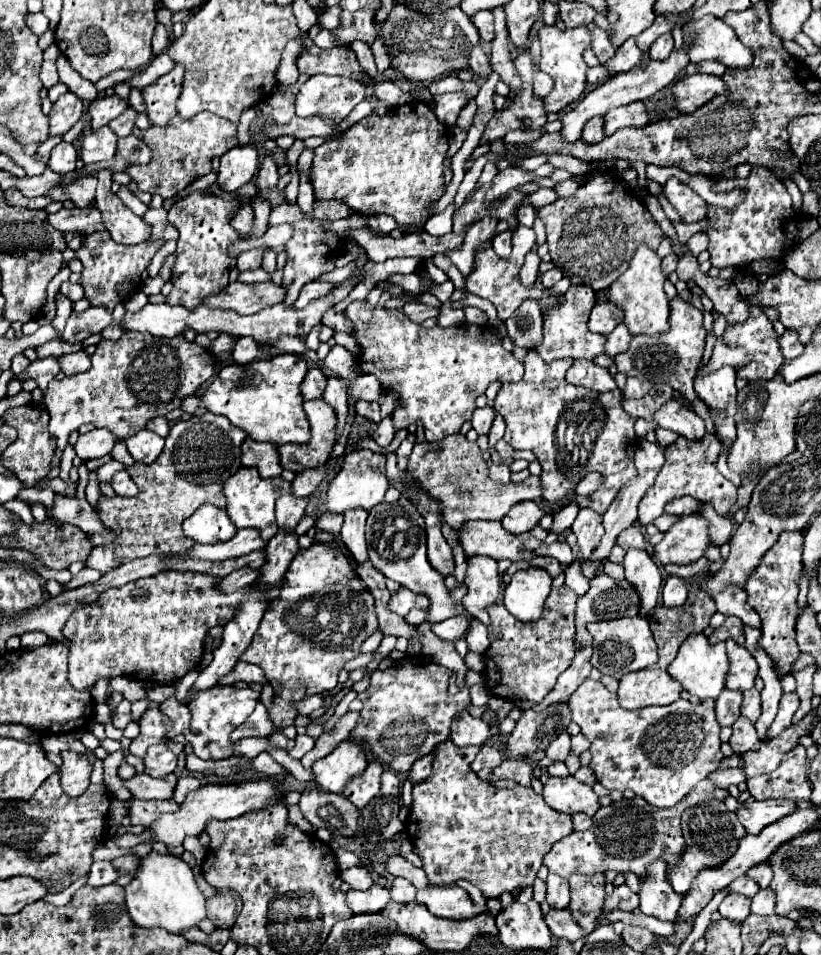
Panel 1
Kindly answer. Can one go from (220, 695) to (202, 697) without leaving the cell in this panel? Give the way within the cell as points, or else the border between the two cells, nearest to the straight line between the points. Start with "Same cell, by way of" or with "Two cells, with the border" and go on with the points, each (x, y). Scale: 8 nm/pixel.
Same cell, by way of (220, 698)

